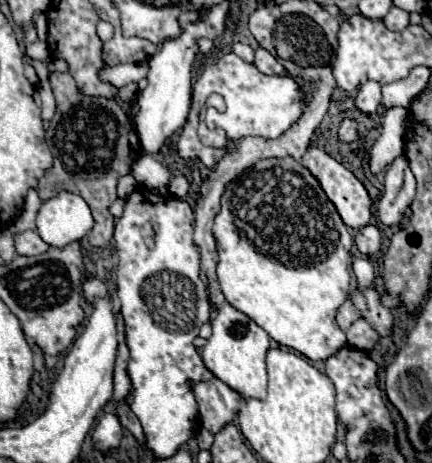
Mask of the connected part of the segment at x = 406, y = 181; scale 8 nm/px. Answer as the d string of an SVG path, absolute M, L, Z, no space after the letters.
M404 154L388 166L384 186L384 194L378 202L378 220L384 226L396 226L416 194L416 178Z

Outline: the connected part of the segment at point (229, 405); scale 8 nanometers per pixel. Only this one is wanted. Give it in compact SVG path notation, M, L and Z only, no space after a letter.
M216 376L198 382L194 386L194 396L200 406L200 424L212 434L218 434L226 424L230 424L244 404L242 396Z

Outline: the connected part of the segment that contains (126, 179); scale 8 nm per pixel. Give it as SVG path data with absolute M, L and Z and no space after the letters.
M126 174L126 176L122 176L120 180L118 180L118 198L122 198L122 200L126 200L126 196L130 196L130 192L134 192L134 188L136 188L136 180L134 180L134 176L132 174Z

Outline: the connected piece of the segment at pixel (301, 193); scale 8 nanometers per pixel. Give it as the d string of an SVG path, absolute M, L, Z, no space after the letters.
M292 156L262 158L234 178L222 194L212 234L218 250L218 282L230 306L252 318L278 344L288 346L310 360L326 360L326 356L338 352L342 344L348 344L346 334L334 324L334 312L338 304L348 298L348 264L352 260L350 248L354 238L318 180L300 160L294 160Z

